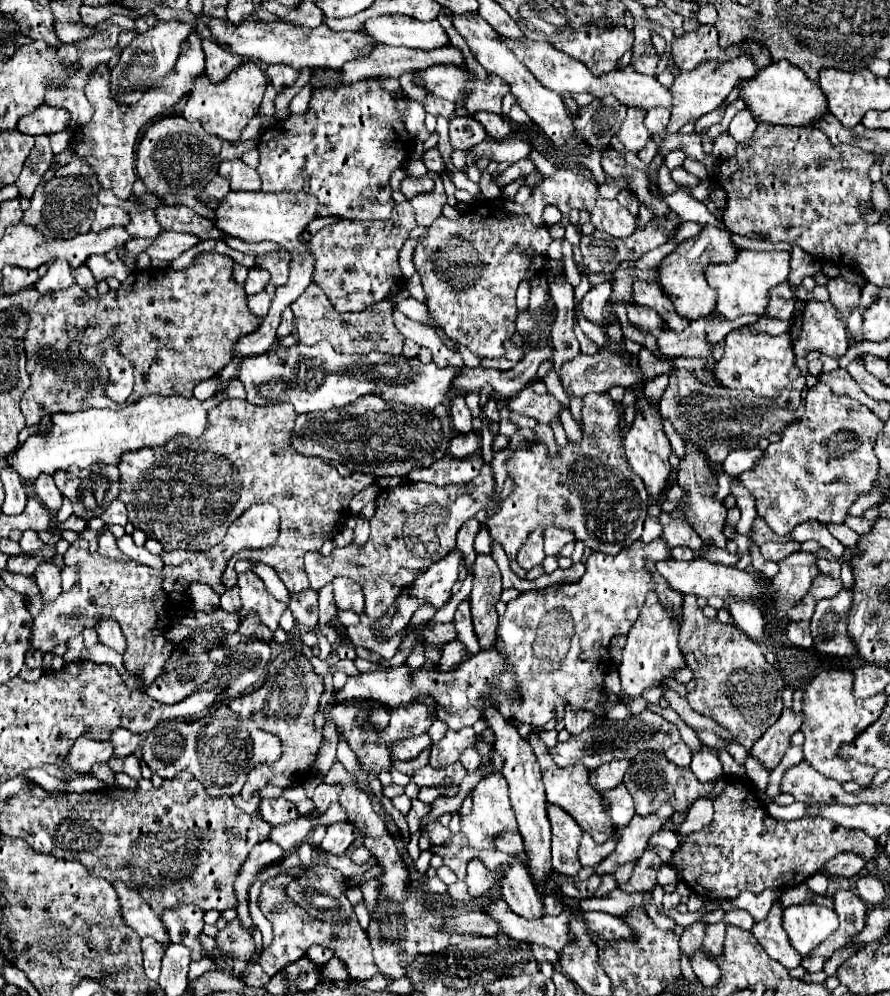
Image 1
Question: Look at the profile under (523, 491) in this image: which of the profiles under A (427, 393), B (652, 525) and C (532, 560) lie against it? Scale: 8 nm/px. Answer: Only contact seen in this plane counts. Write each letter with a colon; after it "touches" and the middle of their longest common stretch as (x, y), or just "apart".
A: apart
B: touches (642, 527)
C: touches (526, 539)

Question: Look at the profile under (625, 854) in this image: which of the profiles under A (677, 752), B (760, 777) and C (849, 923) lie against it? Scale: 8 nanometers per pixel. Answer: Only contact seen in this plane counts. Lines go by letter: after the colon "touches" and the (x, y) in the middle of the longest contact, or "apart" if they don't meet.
A: apart
B: apart
C: apart

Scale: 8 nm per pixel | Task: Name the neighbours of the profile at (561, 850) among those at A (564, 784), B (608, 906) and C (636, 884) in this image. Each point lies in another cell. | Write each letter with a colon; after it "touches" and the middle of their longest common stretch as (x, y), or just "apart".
A: touches (569, 815)
B: apart
C: apart

